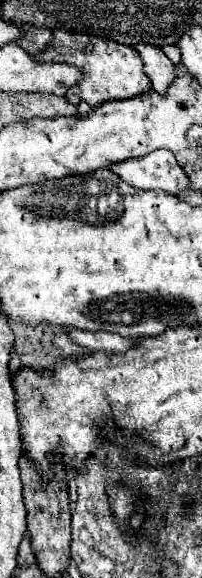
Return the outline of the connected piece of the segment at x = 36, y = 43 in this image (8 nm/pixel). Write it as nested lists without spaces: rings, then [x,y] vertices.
[[[16,24],[18,28],[24,30],[24,36],[22,36],[22,42],[18,42],[18,46],[22,46],[30,56],[34,56],[36,52],[42,52],[46,50],[46,46],[50,46],[50,40],[52,40],[52,32],[48,28],[38,28],[38,26],[22,26],[22,24]]]

